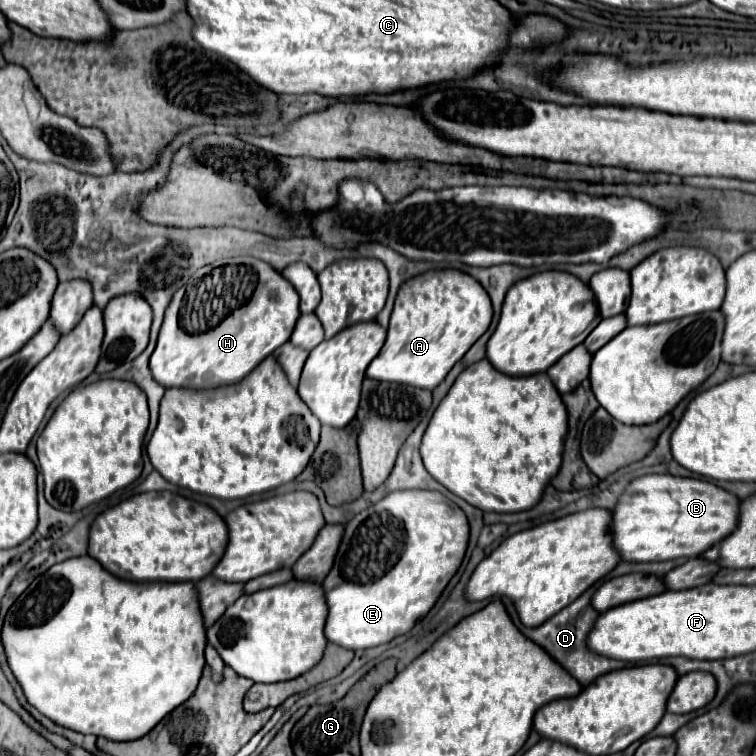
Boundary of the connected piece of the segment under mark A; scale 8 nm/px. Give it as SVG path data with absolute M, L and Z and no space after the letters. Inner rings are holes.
M430 269L402 283L390 317L388 339L366 369L366 377L404 381L422 389L438 387L456 361L486 333L492 321L492 301L474 277L458 269Z

